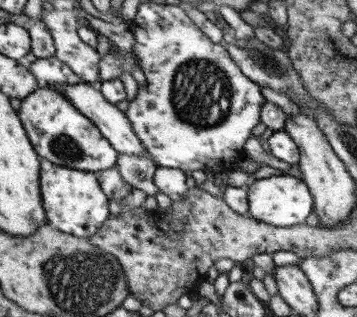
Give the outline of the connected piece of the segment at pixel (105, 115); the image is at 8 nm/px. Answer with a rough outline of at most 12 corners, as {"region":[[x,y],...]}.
{"region":[[87,82],[49,86],[117,154],[148,157],[124,113]]}

